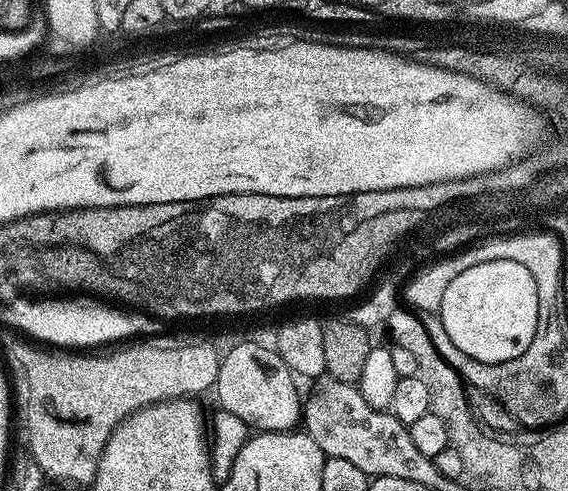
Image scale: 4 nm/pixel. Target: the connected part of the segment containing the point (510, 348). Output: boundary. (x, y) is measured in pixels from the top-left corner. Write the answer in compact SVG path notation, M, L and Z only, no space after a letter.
M491 258L483 264L475 264L475 268L467 268L467 272L459 272L451 284L447 284L447 292L443 292L441 305L441 325L446 328L452 343L469 357L485 362L510 362L523 352L527 352L527 344L535 336L537 317L539 316L539 300L542 295L537 291L538 279L533 276L523 263L506 258Z

